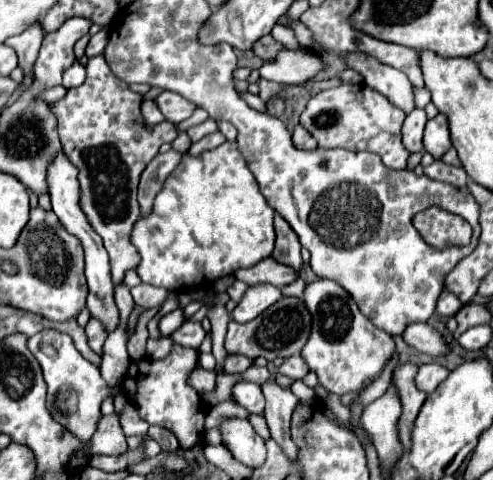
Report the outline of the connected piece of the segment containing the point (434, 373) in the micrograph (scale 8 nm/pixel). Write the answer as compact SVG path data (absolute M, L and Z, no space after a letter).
M428 363L428 365L422 365L418 375L416 375L416 385L426 391L426 393L432 393L436 391L436 387L446 379L450 371L442 365L436 365L436 363Z

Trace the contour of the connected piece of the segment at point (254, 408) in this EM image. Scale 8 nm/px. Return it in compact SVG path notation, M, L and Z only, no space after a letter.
M238 381L232 387L232 395L234 395L234 401L242 405L248 413L260 415L264 411L264 395L260 391L260 385L250 381Z

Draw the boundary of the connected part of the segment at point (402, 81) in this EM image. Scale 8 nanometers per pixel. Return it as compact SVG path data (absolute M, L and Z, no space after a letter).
M350 53L346 61L354 71L362 73L366 79L366 85L374 87L382 95L386 95L392 105L402 109L406 115L416 107L414 105L414 93L412 93L412 83L402 71L396 71L388 65L378 63L376 59L368 55L358 55Z

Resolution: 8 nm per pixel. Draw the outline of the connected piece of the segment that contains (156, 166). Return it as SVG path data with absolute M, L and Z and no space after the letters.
M170 149L166 153L158 153L148 163L148 167L142 171L140 187L138 187L138 203L140 203L142 215L150 213L154 197L158 195L158 191L164 185L166 177L176 169L180 159L182 159L182 155L178 151L174 151L174 149Z

